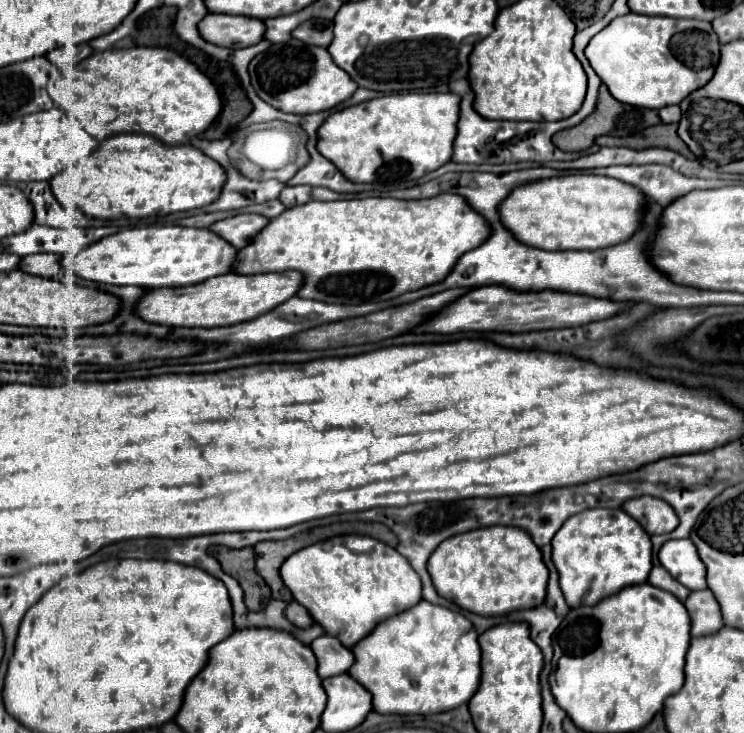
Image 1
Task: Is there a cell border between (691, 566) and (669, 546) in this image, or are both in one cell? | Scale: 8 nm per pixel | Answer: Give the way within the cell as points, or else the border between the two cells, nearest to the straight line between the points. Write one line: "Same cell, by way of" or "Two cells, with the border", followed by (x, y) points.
Same cell, by way of (687, 551)

